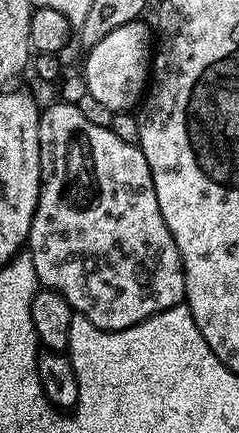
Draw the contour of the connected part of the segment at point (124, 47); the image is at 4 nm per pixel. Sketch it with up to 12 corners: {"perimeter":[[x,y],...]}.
{"perimeter":[[145,20],[87,50],[87,94],[112,112],[141,100],[154,35]]}

